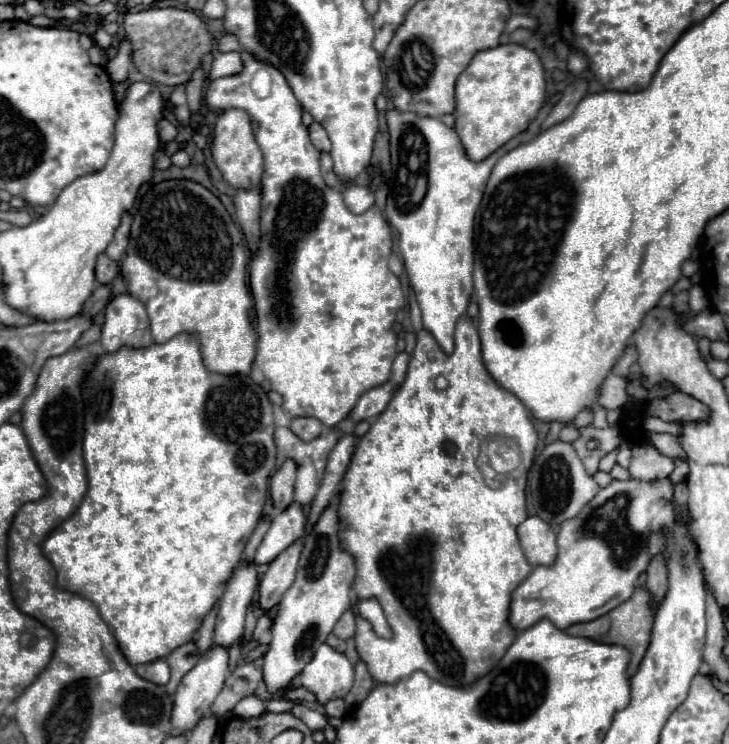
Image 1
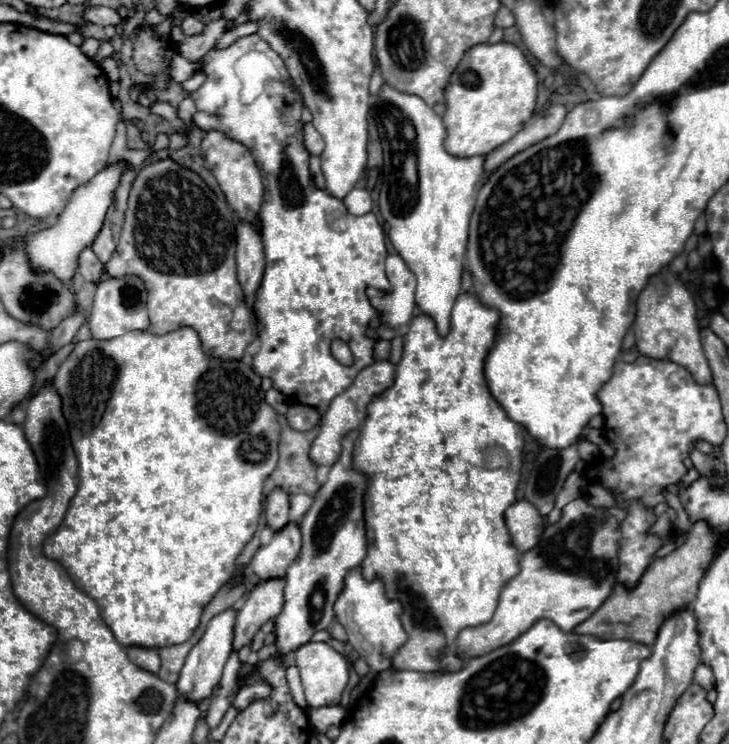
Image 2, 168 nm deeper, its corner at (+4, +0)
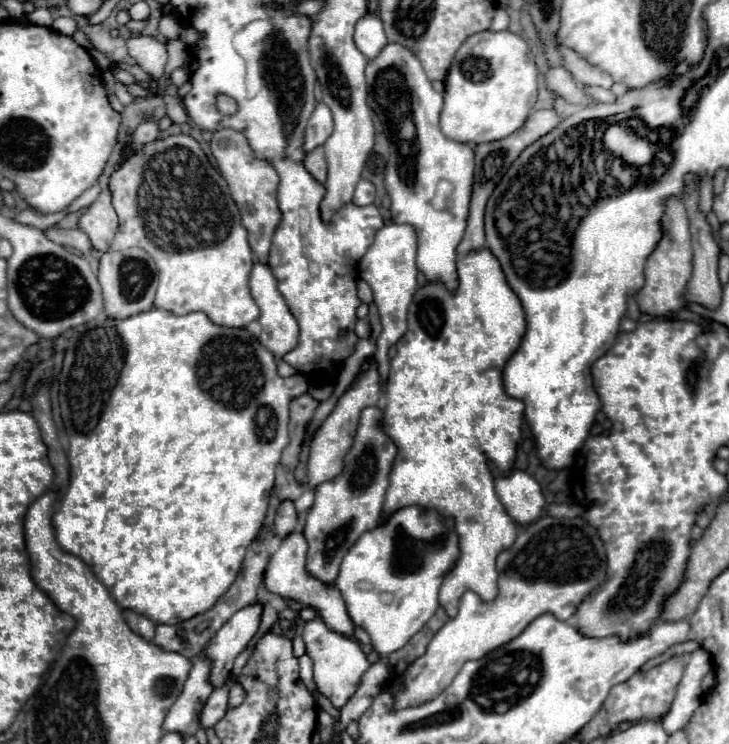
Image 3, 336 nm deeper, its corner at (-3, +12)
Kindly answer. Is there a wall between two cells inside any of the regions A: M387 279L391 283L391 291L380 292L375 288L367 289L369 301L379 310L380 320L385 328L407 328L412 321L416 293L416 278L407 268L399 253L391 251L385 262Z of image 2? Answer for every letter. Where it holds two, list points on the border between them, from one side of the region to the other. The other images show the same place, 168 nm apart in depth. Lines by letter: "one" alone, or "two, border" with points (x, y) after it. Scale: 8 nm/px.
A: one

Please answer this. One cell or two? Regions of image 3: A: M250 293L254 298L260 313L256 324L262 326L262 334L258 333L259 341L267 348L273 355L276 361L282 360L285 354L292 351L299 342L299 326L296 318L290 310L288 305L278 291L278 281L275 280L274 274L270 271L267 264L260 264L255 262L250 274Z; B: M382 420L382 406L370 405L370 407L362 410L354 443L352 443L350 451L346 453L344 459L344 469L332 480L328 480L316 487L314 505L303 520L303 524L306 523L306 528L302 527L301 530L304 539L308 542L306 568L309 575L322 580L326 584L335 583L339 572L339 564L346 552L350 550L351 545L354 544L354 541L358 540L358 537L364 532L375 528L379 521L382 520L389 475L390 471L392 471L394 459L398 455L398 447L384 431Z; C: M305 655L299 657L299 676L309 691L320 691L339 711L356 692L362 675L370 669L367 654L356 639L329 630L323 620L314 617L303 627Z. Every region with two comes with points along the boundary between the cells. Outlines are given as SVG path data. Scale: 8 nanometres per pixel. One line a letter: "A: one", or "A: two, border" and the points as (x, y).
A: one
B: one
C: two, border (305, 655), (310, 658), (312, 679), (317, 690)

